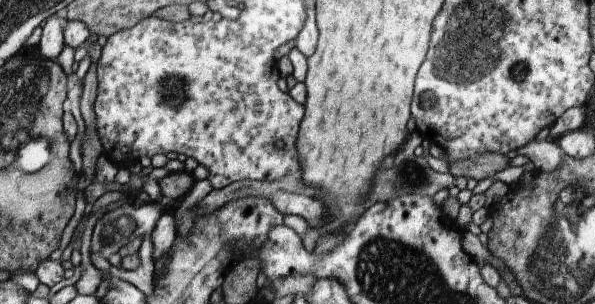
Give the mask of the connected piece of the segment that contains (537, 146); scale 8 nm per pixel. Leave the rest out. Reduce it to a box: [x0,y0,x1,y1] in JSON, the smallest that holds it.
[513,138,565,172]

